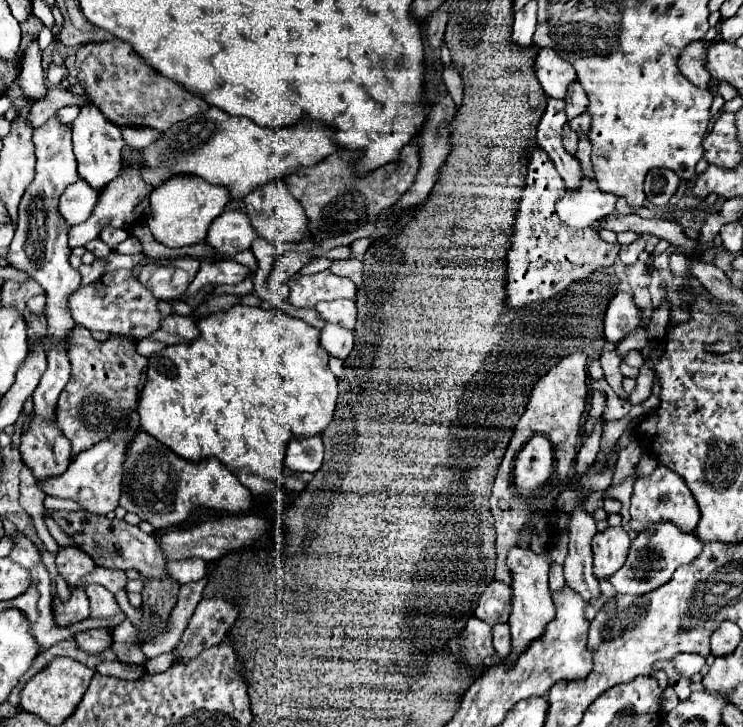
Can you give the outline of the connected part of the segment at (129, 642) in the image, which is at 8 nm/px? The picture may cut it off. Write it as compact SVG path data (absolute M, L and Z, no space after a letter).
M126 618L118 627L113 630L112 651L121 662L144 664L148 661L141 648L135 646L137 629Z

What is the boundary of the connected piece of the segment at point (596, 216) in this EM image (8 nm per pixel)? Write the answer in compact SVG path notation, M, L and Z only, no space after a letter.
M583 174L579 188L565 188L557 200L557 214L571 228L589 228L615 210L615 200L615 194L599 190L597 182Z

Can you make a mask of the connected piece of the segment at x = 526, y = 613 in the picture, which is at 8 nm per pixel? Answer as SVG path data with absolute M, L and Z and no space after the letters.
M565 531L559 534L555 544L547 554L535 554L529 548L511 548L507 554L507 566L511 570L511 636L513 636L513 652L507 660L515 658L515 654L521 654L527 648L527 642L533 642L533 638L539 638L543 632L543 626L555 616L551 590L547 584L547 572L549 564L553 562L563 565L568 554L569 537Z

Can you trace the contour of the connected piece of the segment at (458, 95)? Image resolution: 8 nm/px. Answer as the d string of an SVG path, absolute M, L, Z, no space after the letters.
M454 65L443 66L443 80L447 86L447 90L452 97L456 108L458 109L463 100L463 82L460 72Z

